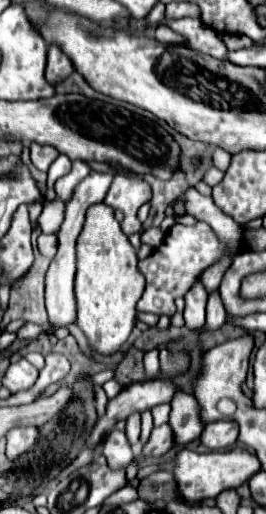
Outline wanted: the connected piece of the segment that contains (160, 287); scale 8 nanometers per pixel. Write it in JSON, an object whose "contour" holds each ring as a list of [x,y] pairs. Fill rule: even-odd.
{"contour":[[[198,222],[196,226],[182,226],[182,224],[174,224],[164,242],[144,260],[140,260],[140,272],[146,278],[146,290],[142,294],[142,298],[136,304],[138,312],[152,312],[156,316],[168,316],[172,318],[176,312],[174,300],[178,296],[184,296],[190,286],[196,282],[196,278],[202,276],[202,272],[214,264],[220,256],[226,256],[228,250],[226,246],[216,238],[216,234],[212,232],[212,228],[204,222]]]}

